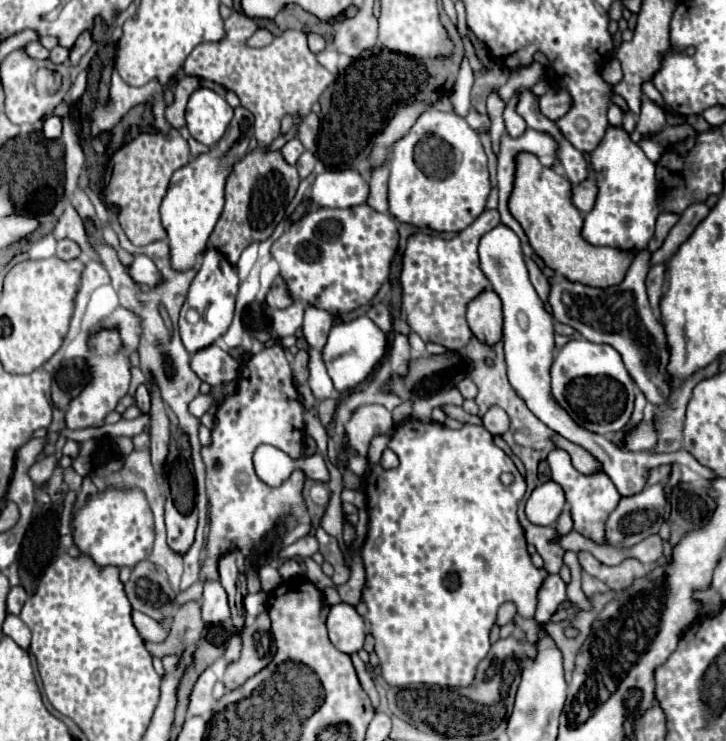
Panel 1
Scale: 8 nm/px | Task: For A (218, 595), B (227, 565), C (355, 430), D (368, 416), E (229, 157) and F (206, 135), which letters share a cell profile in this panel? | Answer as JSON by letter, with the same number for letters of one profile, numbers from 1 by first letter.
{"A":1,"B":2,"C":3,"D":3,"E":4,"F":5}

